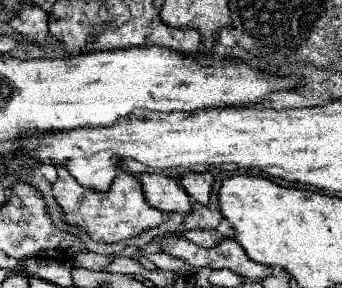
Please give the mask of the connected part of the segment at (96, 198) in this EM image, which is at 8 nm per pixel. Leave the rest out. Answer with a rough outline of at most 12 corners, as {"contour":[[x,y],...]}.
{"contour":[[63,166],[53,196],[63,222],[105,244],[163,222],[135,176],[109,192],[79,186]]}

